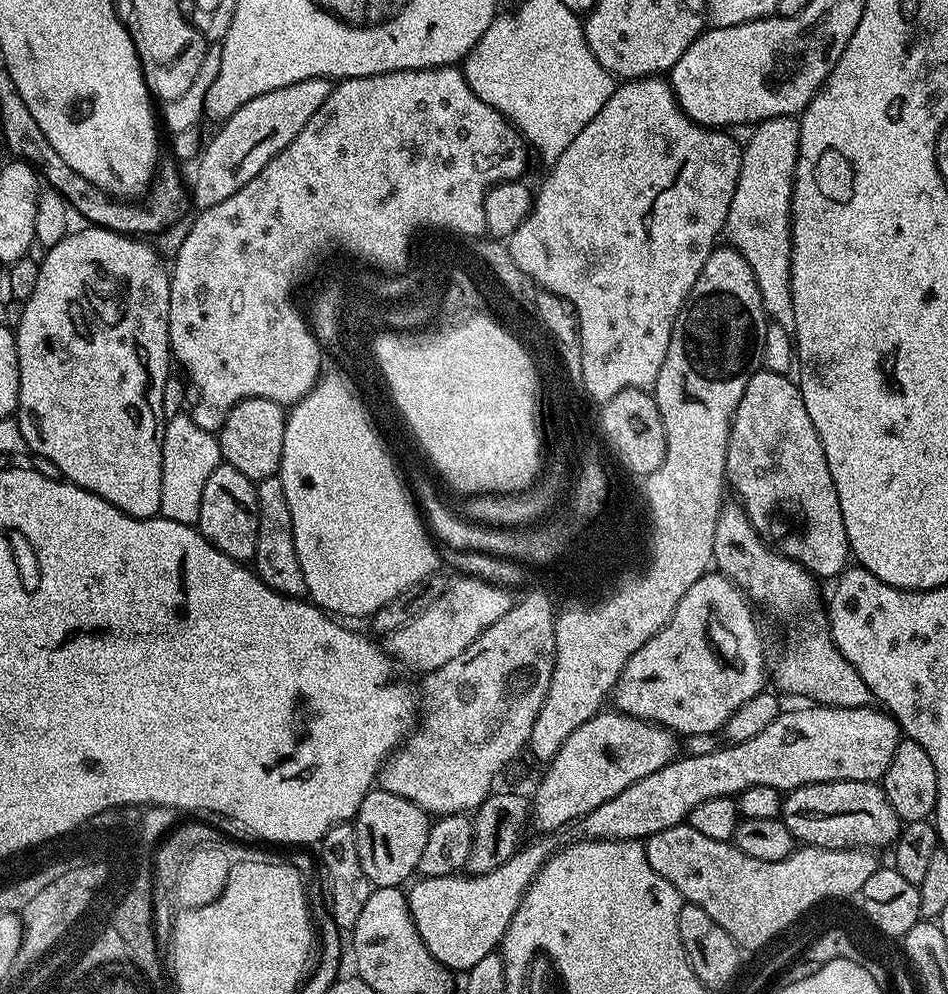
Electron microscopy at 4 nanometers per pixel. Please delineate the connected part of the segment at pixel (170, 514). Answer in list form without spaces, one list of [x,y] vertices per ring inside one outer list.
[[[191,415],[176,416],[164,425],[162,442],[162,502],[159,515],[178,524],[200,523],[202,510],[202,489],[206,486],[209,465],[196,464],[196,436],[198,429]]]

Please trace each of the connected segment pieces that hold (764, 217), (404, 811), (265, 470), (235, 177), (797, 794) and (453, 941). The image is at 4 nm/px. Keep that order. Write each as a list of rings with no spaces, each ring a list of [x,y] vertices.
[[[779,116],[778,118],[770,118],[762,120],[759,124],[751,129],[752,137],[749,138],[748,144],[743,145],[740,153],[740,173],[738,174],[738,182],[734,190],[734,198],[730,198],[730,214],[724,223],[723,235],[728,236],[727,243],[738,250],[738,254],[742,254],[742,258],[746,258],[746,262],[750,262],[750,270],[754,270],[754,282],[758,282],[758,290],[762,294],[762,306],[764,313],[767,314],[771,323],[782,326],[782,330],[795,333],[796,323],[794,322],[794,298],[792,297],[792,287],[790,286],[790,262],[792,261],[792,187],[796,181],[796,163],[798,162],[798,142],[800,141],[800,121],[796,116]]]
[[[376,786],[366,794],[366,798],[362,798],[362,806],[358,806],[354,823],[358,834],[358,858],[373,886],[399,888],[405,883],[403,880],[413,879],[418,858],[422,858],[422,849],[426,846],[429,813],[423,812],[414,802]]]
[[[246,398],[230,410],[226,422],[220,427],[220,457],[223,463],[234,466],[254,482],[277,475],[282,462],[285,405],[270,402],[270,398]]]
[[[322,76],[306,78],[251,99],[230,119],[223,121],[217,134],[209,143],[205,143],[196,162],[196,185],[190,188],[195,207],[197,204],[197,209],[203,210],[230,198],[230,194],[238,194],[238,190],[242,190],[242,186],[246,186],[246,182],[250,182],[262,170],[262,166],[270,162],[270,158],[286,150],[286,146],[298,138],[298,130],[302,130],[302,126],[314,118],[318,106],[326,102],[333,87],[333,81]]]
[[[835,780],[834,782],[818,782],[795,788],[784,796],[782,819],[790,834],[795,836],[801,845],[813,848],[858,848],[861,850],[879,849],[879,844],[891,845],[900,835],[902,821],[896,815],[894,806],[886,798],[883,787],[879,783],[867,780]]]
[[[540,839],[544,840],[536,840],[533,844],[531,842],[525,843],[506,862],[502,862],[502,866],[498,866],[481,876],[475,874],[457,874],[439,876],[438,878],[420,876],[411,885],[413,888],[407,889],[408,909],[414,918],[414,926],[422,938],[426,950],[430,950],[430,954],[443,968],[456,974],[459,972],[461,974],[467,973],[482,958],[499,949],[500,941],[504,939],[506,930],[510,926],[510,918],[514,918],[524,893],[528,891],[529,886],[534,882],[534,878],[542,870],[542,866],[552,857],[554,845],[548,841],[551,839]]]

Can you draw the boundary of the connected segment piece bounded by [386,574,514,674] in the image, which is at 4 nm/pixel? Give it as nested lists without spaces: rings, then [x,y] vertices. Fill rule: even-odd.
[[[467,574],[456,579],[460,580],[453,579],[442,598],[438,598],[438,602],[434,602],[427,610],[422,610],[418,618],[387,633],[387,651],[403,667],[405,664],[419,674],[427,674],[438,666],[446,666],[450,658],[462,654],[462,650],[466,650],[466,646],[470,646],[470,642],[474,642],[482,630],[494,626],[494,622],[498,622],[498,618],[502,618],[502,614],[506,614],[506,610],[513,606],[514,596],[508,593],[511,591],[503,583]]]

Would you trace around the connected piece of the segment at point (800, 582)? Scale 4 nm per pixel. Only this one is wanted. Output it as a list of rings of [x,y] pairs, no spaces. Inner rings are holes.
[[[728,502],[725,503],[724,507],[720,509],[720,517],[718,518],[718,526],[714,530],[714,554],[712,555],[714,561],[715,571],[719,572],[720,575],[724,576],[728,580],[732,580],[744,591],[744,595],[752,601],[753,605],[765,608],[772,616],[777,616],[780,620],[785,620],[788,623],[788,641],[784,644],[784,649],[780,652],[780,657],[776,660],[776,665],[771,665],[770,668],[770,680],[774,685],[775,691],[780,694],[789,692],[792,696],[805,696],[805,701],[815,702],[820,706],[827,706],[830,708],[867,708],[873,703],[874,697],[870,689],[866,686],[866,682],[862,678],[862,674],[858,674],[858,670],[850,662],[846,662],[846,658],[838,650],[838,646],[832,641],[832,633],[828,630],[828,618],[825,609],[822,607],[822,600],[820,604],[820,588],[818,585],[817,577],[813,576],[808,569],[804,568],[798,562],[794,562],[790,558],[786,558],[781,552],[776,551],[771,544],[764,541],[759,534],[754,530],[754,526],[750,522],[750,518],[744,513],[743,508],[740,507],[739,503]]]

